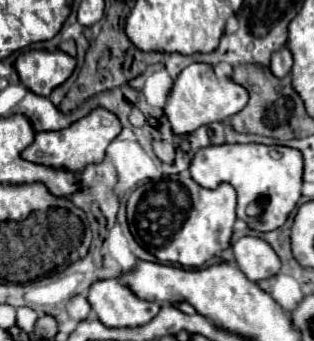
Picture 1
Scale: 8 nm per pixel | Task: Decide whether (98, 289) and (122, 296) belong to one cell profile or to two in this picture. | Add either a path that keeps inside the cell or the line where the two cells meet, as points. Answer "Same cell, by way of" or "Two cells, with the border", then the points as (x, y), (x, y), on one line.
Same cell, by way of (110, 285)

